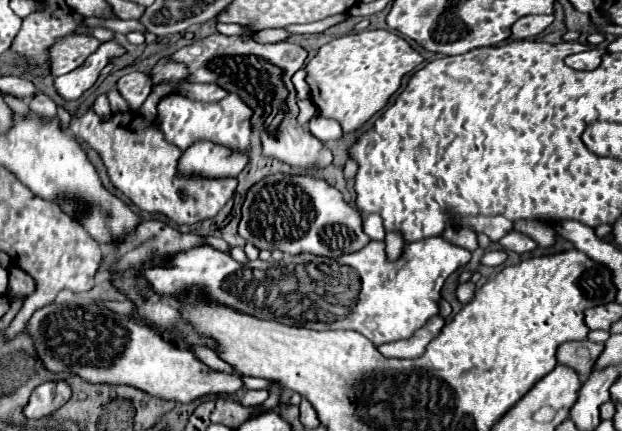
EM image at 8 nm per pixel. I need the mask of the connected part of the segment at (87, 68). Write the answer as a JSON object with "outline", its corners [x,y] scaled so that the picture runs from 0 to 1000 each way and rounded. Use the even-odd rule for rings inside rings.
{"outline":[[[177,93],[177,97],[164,97],[161,111],[138,135],[138,144],[119,162],[119,167],[109,167],[103,176],[93,176],[87,181],[87,200],[93,209],[93,218],[103,227],[103,232],[122,232],[135,218],[135,209],[141,209],[161,176],[161,162],[180,144],[183,135],[203,125],[203,111],[193,107],[186,93]]]}

